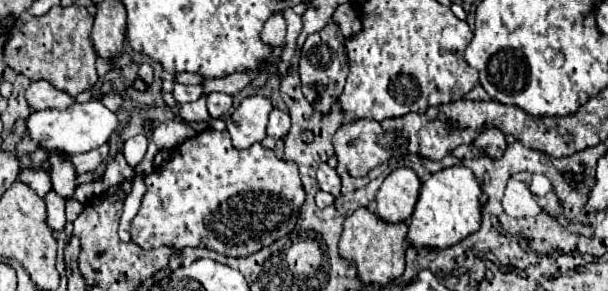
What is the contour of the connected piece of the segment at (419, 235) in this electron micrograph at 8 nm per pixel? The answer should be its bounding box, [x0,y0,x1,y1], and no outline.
[407,167,481,249]

